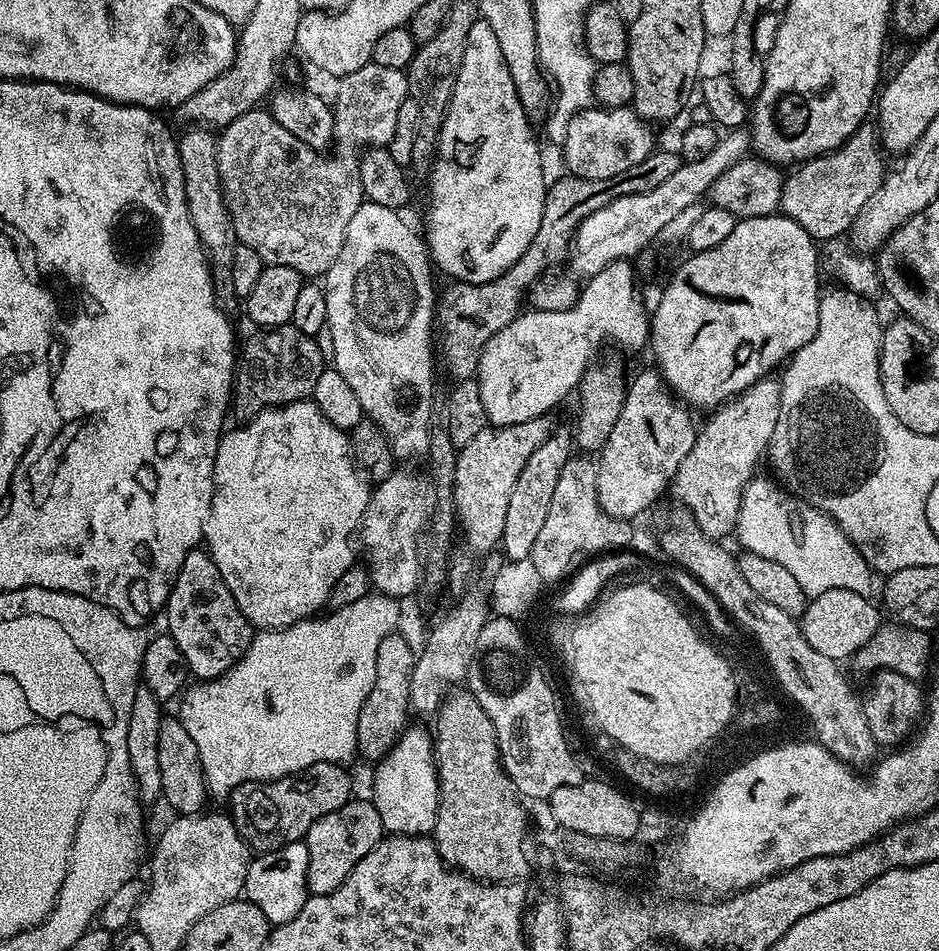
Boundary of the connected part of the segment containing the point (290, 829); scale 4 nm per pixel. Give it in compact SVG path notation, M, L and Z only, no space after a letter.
M318 762L293 776L283 776L268 783L250 781L233 789L230 795L230 815L236 829L257 853L273 852L290 842L298 842L308 835L310 826L326 814L334 814L353 799L352 780L344 764Z

